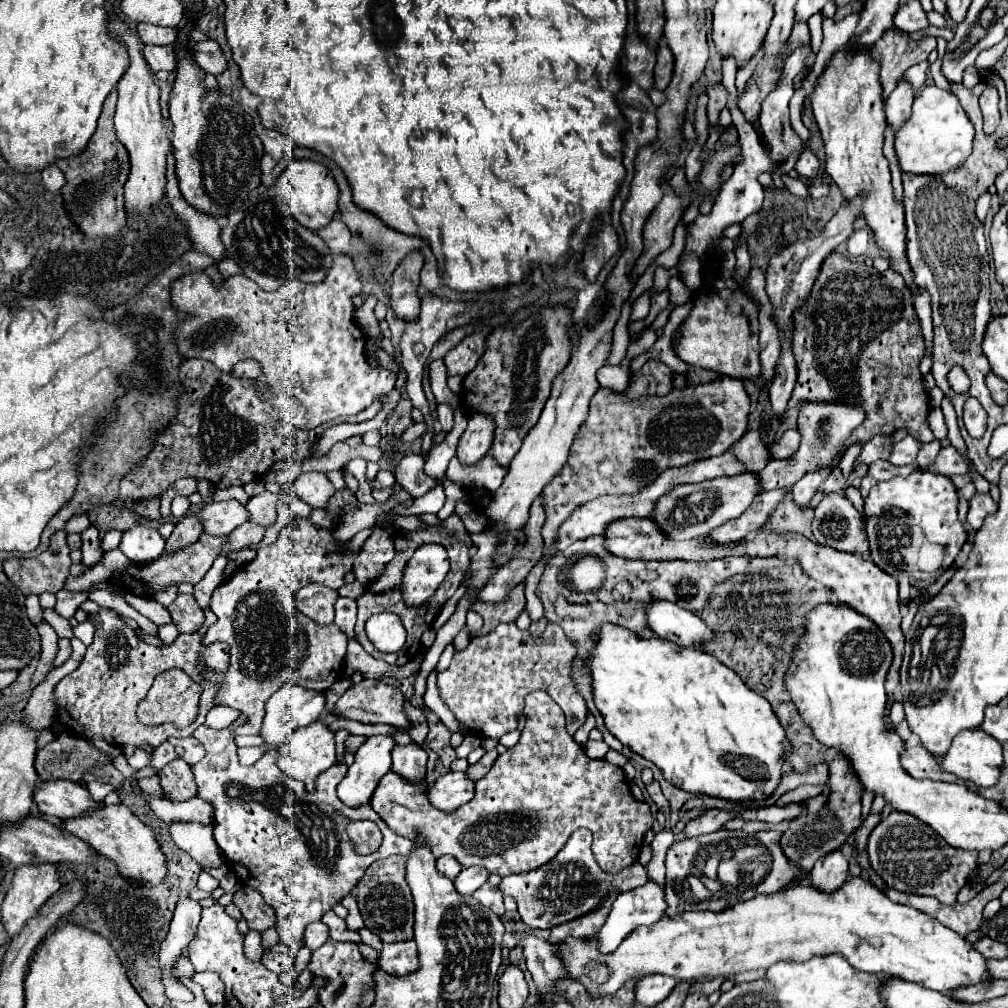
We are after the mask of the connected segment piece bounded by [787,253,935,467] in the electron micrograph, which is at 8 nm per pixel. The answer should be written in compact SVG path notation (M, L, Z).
M833 253L823 263L823 269L815 281L815 289L811 293L811 301L807 301L803 313L799 313L795 319L797 333L793 345L799 377L787 409L797 407L797 401L811 401L859 405L865 411L865 421L851 433L841 451L835 455L835 467L851 445L865 445L875 435L893 435L899 429L907 429L907 433L917 441L929 443L935 439L927 425L929 397L921 393L923 385L919 361L923 357L923 335L911 293L907 293L907 285L903 285L903 277L891 273L891 269L879 273L875 267L867 267L863 261L849 261L847 257Z

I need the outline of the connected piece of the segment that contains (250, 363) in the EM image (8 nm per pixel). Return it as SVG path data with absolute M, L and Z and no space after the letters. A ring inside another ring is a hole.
M243 359L233 367L231 373L235 377L259 377L261 375L261 365L255 359Z

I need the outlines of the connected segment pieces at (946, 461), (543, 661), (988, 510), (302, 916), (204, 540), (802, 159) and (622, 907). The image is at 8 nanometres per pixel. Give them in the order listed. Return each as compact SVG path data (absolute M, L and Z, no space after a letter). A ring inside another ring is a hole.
M945 445L945 447L941 447L941 453L933 461L933 465L927 467L925 471L939 473L939 475L945 475L945 477L967 475L969 473L969 465L967 465L965 457L953 445Z
M501 623L489 635L473 639L463 651L457 651L449 669L439 673L439 691L461 725L481 737L499 739L517 729L517 715L523 711L523 701L531 691L547 691L567 717L567 733L573 735L587 717L583 697L575 691L571 665L577 649L565 637L559 625L549 623L541 637L517 629L515 623Z
M977 493L971 501L969 501L969 513L967 513L967 523L977 531L985 517L995 513L997 511L997 503L991 499L991 495L983 495L983 493Z
M197 727L193 731L193 737L205 747L205 757L195 763L191 769L195 773L195 783L199 787L199 797L207 799L215 807L215 841L219 849L223 851L227 865L235 871L235 875L241 879L243 885L255 889L261 893L267 905L273 907L277 915L277 933L279 941L285 945L301 943L303 931L309 923L321 921L321 917L331 911L337 903L341 903L347 895L353 895L353 889L361 881L367 867L381 857L391 855L405 855L411 851L411 841L407 837L401 837L393 833L381 817L375 815L375 811L369 805L363 805L363 809L351 809L343 805L335 793L339 781L345 777L347 769L339 769L339 765L333 765L325 773L321 773L313 787L305 787L301 781L295 781L279 771L275 767L275 759L279 753L275 749L267 749L265 755L251 767L243 767L237 759L237 745L233 739L233 729L209 729L209 727ZM359 819L371 819L379 825L383 833L383 845L373 855L359 855L355 851L355 845L347 837L347 823L359 821Z
M201 535L199 541L193 547L179 549L179 553L171 553L171 555L163 553L157 561L147 563L143 567L135 565L133 561L127 561L127 557L119 549L113 549L113 551L107 551L103 555L103 559L99 563L95 563L83 575L69 577L65 589L69 589L69 591L83 591L83 589L91 589L95 583L101 583L101 581L115 581L115 583L123 585L127 591L131 591L131 593L135 593L139 597L151 597L159 587L167 587L167 585L173 585L173 583L175 585L181 585L181 583L195 585L195 583L199 583L205 577L205 573L221 554L223 541L225 539L221 539L221 537L205 537L205 535Z
M805 149L805 151L799 155L797 163L795 163L795 171L797 171L801 177L807 177L807 179L819 177L819 175L817 175L817 173L819 173L819 161L817 161L817 157L815 157L809 149Z
M647 881L647 885L643 885L643 889L633 889L631 893L621 893L615 901L613 901L613 907L611 907L611 913L607 915L603 927L599 929L599 937L597 939L597 949L599 953L613 953L621 941L633 933L637 927L641 925L653 925L655 921L659 921L663 915L665 915L665 893L659 885Z

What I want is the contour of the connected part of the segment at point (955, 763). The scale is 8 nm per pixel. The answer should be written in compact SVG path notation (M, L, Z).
M981 729L963 731L963 733L959 733L959 737L955 737L955 741L951 743L951 749L947 751L947 757L943 757L943 761L939 761L939 765L943 767L943 771L957 775L961 781L973 783L979 789L987 789L987 787L993 787L1001 777L1003 749L1001 749L999 741L995 741L991 735L987 735Z

